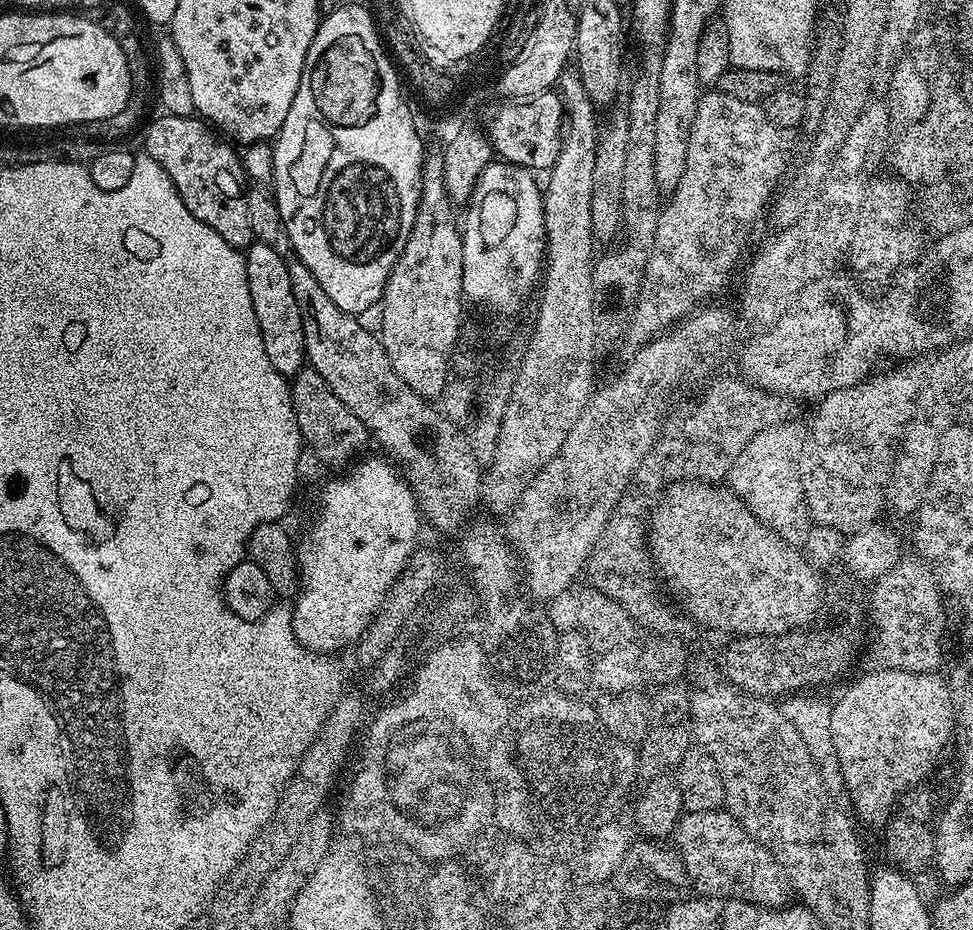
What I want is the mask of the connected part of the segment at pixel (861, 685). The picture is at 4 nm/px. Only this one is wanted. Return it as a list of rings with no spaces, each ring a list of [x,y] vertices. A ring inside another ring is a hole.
[[[872,668],[865,676],[858,677],[841,694],[840,701],[837,699],[833,703],[830,714],[830,734],[834,734],[834,750],[838,750],[838,766],[846,782],[848,802],[855,819],[861,825],[887,824],[900,797],[931,774],[936,759],[943,754],[947,744],[949,747],[955,730],[952,695],[943,675],[897,668]]]

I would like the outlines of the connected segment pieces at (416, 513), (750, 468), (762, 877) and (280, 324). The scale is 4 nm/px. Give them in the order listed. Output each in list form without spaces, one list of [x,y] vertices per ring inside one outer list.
[[[368,456],[357,459],[351,465],[352,472],[348,472],[345,476],[336,476],[333,480],[328,480],[324,484],[324,489],[320,492],[320,501],[316,504],[316,517],[312,520],[312,525],[304,532],[304,537],[298,540],[298,559],[300,561],[300,591],[294,597],[294,607],[292,608],[292,625],[294,626],[294,634],[298,638],[298,642],[308,651],[317,654],[337,654],[343,648],[351,649],[360,643],[365,630],[370,626],[370,622],[376,617],[376,612],[384,604],[384,599],[388,596],[388,592],[404,569],[408,567],[412,561],[414,553],[417,551],[416,539],[420,536],[420,524],[422,525],[422,513],[420,505],[416,503],[416,496],[412,492],[407,479],[398,471],[397,465],[391,459],[380,456]]]
[[[787,422],[784,424],[771,424],[766,430],[754,434],[750,442],[738,454],[738,462],[728,471],[727,483],[733,492],[739,496],[744,505],[749,508],[761,522],[768,524],[779,536],[785,538],[795,537],[803,533],[806,528],[806,509],[804,506],[804,491],[800,485],[800,475],[796,472],[796,463],[802,450],[805,429],[796,425],[796,422]]]
[[[727,810],[684,812],[676,823],[674,847],[686,868],[688,883],[701,897],[709,900],[741,900],[760,908],[783,908],[793,899],[792,883],[778,866],[778,858],[754,842]]]
[[[253,242],[246,249],[244,261],[246,262],[246,278],[254,302],[254,314],[262,330],[262,346],[266,346],[266,358],[270,358],[270,366],[274,366],[278,374],[291,378],[305,367],[306,357],[304,355],[304,335],[302,334],[302,314],[298,310],[298,302],[294,302],[294,290],[290,287],[289,261],[280,257],[280,250],[279,247],[271,244]]]

